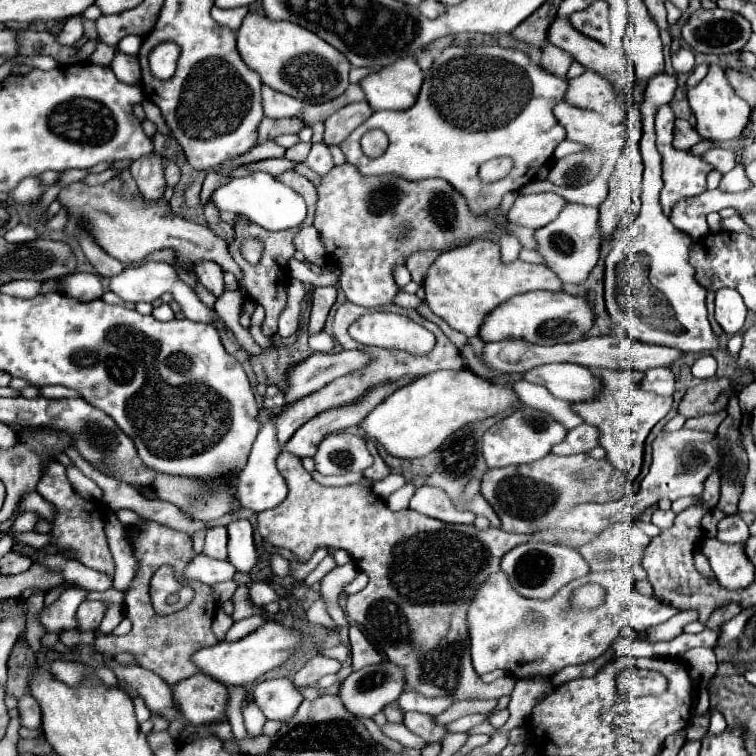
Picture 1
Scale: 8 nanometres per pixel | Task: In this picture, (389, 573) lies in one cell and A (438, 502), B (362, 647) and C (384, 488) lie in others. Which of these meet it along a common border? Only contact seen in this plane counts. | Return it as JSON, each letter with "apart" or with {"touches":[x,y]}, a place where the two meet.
{"A":{"touches":[438,518]},"B":{"touches":[369,638]},"C":{"touches":[376,494]}}

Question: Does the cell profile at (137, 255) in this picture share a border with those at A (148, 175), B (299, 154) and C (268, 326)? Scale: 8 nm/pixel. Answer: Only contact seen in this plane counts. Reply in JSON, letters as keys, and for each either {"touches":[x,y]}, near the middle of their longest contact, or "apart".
{"A":{"touches":[139,189]},"B":"apart","C":{"touches":[240,269]}}

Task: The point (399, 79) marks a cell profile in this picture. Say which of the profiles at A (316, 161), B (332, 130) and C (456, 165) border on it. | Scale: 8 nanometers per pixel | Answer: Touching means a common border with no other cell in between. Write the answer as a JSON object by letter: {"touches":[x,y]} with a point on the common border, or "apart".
{"A":"apart","B":{"touches":[369,104]},"C":{"touches":[404,108]}}

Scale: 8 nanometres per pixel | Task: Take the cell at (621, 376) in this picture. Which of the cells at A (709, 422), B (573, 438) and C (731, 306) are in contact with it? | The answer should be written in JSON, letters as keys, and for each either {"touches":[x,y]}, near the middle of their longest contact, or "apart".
{"A":"apart","B":{"touches":[594,426]},"C":"apart"}

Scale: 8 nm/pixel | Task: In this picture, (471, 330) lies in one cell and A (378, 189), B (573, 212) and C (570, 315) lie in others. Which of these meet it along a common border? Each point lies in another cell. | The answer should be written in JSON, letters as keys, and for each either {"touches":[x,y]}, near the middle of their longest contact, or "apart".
{"A":{"touches":[465,243]},"B":{"touches":[554,273]},"C":{"touches":[514,296]}}

